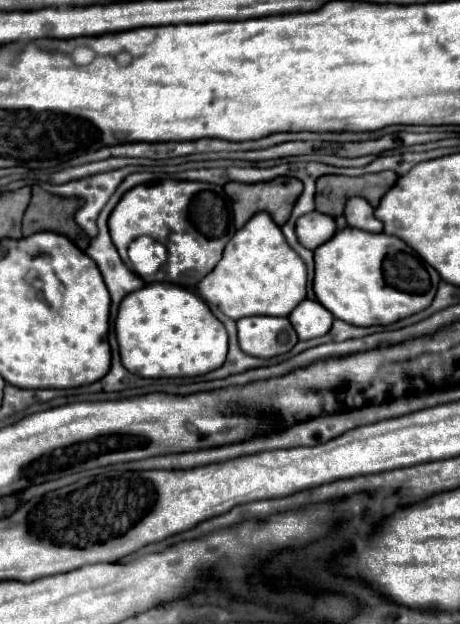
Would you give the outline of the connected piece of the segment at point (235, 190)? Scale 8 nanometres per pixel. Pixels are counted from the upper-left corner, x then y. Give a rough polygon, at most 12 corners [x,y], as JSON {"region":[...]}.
{"region":[[277,177],[227,183],[237,229],[259,211],[277,225],[291,215],[303,183]]}

